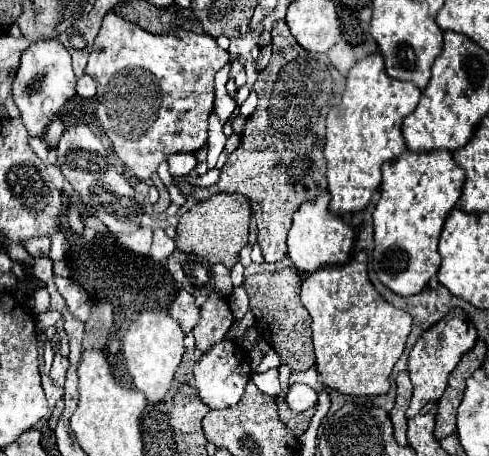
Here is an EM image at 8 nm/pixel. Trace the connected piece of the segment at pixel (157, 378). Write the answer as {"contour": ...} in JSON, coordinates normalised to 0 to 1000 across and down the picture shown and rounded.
{"contour":[[[294,684],[294,689],[286,689],[286,697],[278,706],[270,706],[262,728],[254,732],[249,772],[254,772],[262,816],[270,820],[274,846],[299,864],[303,882],[319,886],[344,860],[352,829],[356,829],[356,816],[360,816],[368,785],[376,776],[372,746],[376,746],[372,719],[339,684]]]}

